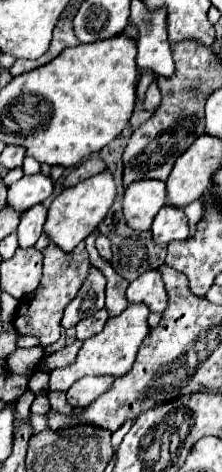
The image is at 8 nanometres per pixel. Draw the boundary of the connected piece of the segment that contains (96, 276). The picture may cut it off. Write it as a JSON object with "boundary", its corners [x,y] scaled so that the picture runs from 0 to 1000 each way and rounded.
{"boundary":[[[405,566],[396,587],[369,600],[369,608],[351,612],[342,633],[324,633],[306,642],[306,650],[288,655],[279,689],[297,697],[333,693],[360,676],[378,676],[378,672],[396,672],[423,659],[468,650],[468,604],[477,604],[468,583],[432,566]]]}

